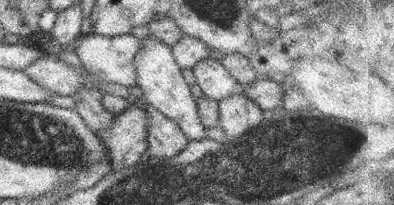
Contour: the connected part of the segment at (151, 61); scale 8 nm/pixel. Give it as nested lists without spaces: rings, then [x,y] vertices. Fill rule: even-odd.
[[[153,35],[140,42],[139,52],[134,58],[137,73],[136,85],[142,90],[143,100],[160,110],[167,118],[173,119],[190,141],[207,138],[205,128],[198,115],[197,101],[177,66],[172,47]]]

